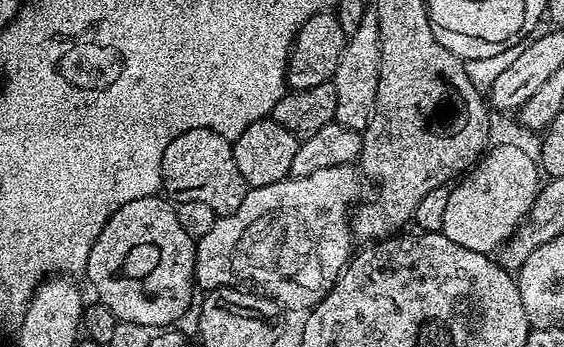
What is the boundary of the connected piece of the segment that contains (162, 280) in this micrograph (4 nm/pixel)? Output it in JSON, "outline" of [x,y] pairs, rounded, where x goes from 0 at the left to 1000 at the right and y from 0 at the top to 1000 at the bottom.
{"outline":[[[277,562],[236,573],[236,585],[222,585],[207,605],[186,643],[179,677],[172,677],[151,778],[151,798],[168,830],[167,853],[195,885],[204,914],[229,931],[257,931],[257,942],[277,954],[309,939],[316,914],[328,911],[349,836],[348,686],[314,643],[310,591],[285,571]]]}

